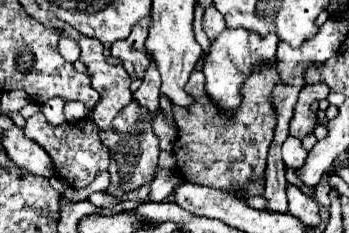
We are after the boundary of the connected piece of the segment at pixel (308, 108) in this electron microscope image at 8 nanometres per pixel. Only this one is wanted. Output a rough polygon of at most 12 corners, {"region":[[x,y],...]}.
{"region":[[325,84],[299,92],[289,136],[305,138],[315,130]]}

